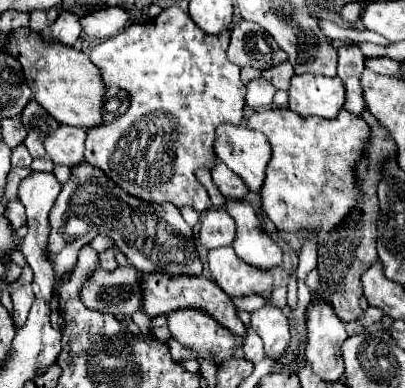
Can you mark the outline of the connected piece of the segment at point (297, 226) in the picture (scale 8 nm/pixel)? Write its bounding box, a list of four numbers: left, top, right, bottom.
[247,108,371,232]

